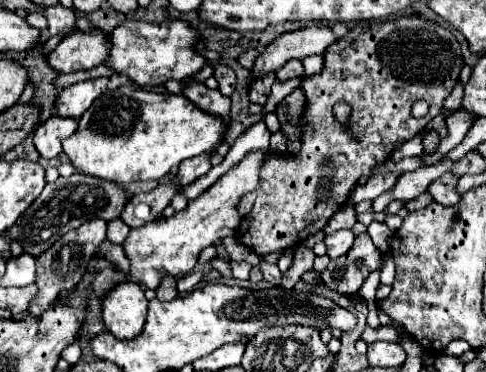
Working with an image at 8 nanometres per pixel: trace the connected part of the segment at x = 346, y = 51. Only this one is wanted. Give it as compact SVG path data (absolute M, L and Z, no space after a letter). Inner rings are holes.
M403 16L403 18L395 18L395 20L387 20L383 24L373 24L369 28L369 24L357 24L353 30L349 30L349 34L341 40L335 40L323 54L323 70L319 74L313 74L313 76L305 76L301 80L301 90L305 92L305 112L303 112L303 118L301 118L301 128L303 128L303 134L301 134L301 150L297 156L293 154L269 154L269 158L265 160L265 164L261 166L261 172L259 172L259 184L257 184L257 200L255 200L255 206L253 210L241 220L239 228L237 228L237 234L235 234L235 240L241 242L243 246L247 246L249 250L257 252L259 256L261 254L269 254L269 252L283 252L287 248L293 248L297 244L301 244L303 240L307 240L309 236L317 234L319 230L323 230L327 226L327 222L331 220L331 216L341 210L341 206L347 204L349 200L349 192L353 192L353 188L357 186L357 180L361 176L371 176L373 174L373 166L385 162L393 150L397 150L403 142L411 140L417 132L421 132L427 122L437 116L443 108L443 100L451 94L455 82L459 80L459 74L461 74L461 68L463 68L463 56L461 56L461 48L459 48L459 42L457 38L451 34L451 30L439 26L437 22L429 22L429 20L419 20L417 16ZM415 100L425 100L429 104L429 112L427 116L423 118L413 118L411 116L411 106ZM337 102L347 102L351 104L353 112L349 116L349 124L339 124L333 116L333 106Z

